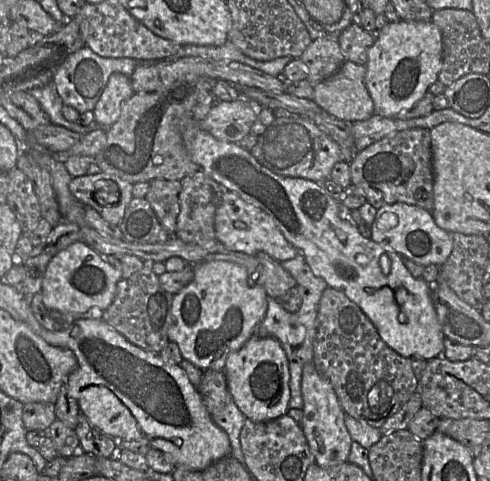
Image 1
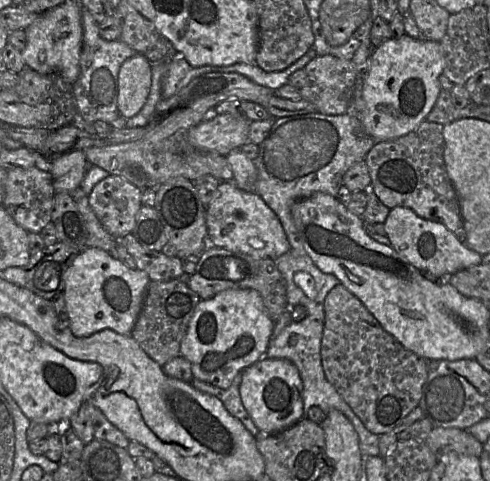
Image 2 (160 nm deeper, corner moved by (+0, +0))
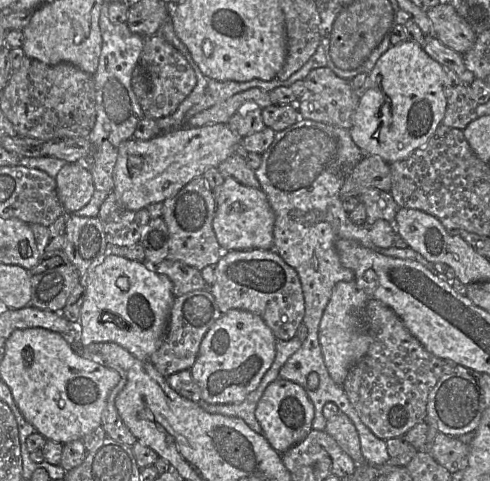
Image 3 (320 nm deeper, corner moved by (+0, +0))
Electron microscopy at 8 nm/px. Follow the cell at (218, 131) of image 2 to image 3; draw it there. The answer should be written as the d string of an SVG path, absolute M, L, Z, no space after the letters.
M225 123L199 127L176 128L150 140L129 139L118 148L118 157L113 171L117 202L124 209L137 211L152 203L163 203L185 185L203 173L217 167L235 154L241 142Z

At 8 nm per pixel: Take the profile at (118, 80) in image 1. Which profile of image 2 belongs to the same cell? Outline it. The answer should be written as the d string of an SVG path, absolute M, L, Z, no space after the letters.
M142 54L125 60L118 73L118 110L120 116L131 118L144 106L152 81L151 62Z

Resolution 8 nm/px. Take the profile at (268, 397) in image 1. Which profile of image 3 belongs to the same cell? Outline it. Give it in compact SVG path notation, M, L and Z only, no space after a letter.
M279 377L265 389L255 409L255 417L270 446L283 454L304 440L312 430L314 405L300 385Z

